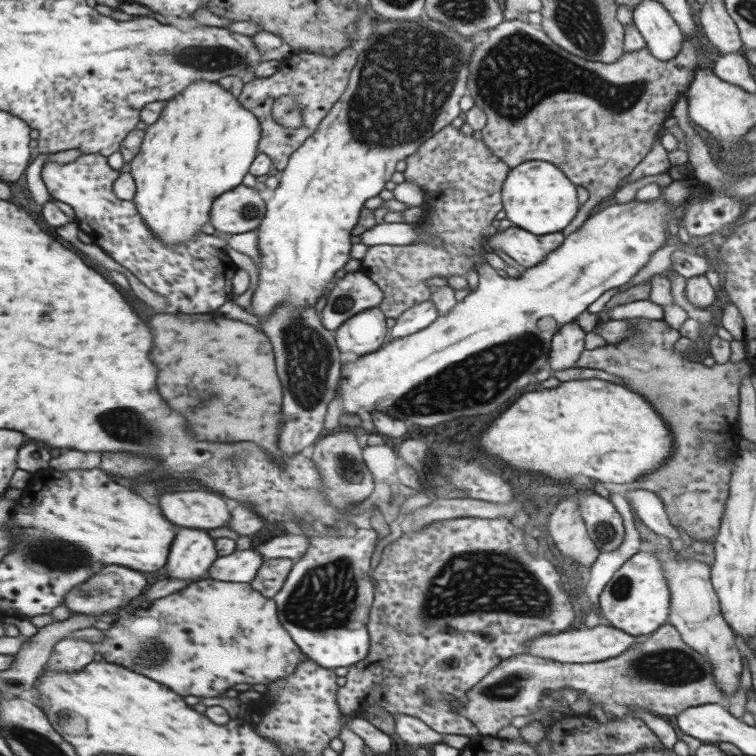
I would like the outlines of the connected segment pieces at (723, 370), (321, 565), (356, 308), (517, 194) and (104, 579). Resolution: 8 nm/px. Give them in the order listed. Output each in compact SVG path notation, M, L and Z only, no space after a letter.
M630 318L627 319L626 322L630 322L632 326L634 326L634 330L636 333L625 340L623 342L619 342L619 344L605 344L601 348L593 348L593 350L583 351L583 354L580 354L580 357L576 361L574 368L596 368L597 370L604 370L607 374L612 374L617 378L622 380L625 386L631 386L632 391L637 391L642 395L643 398L646 399L647 402L653 406L653 409L657 411L659 418L662 418L662 421L665 422L666 427L671 430L671 438L673 442L673 446L669 456L666 458L666 461L663 464L658 464L656 469L653 469L649 474L643 475L639 477L639 488L641 490L648 490L649 492L655 493L662 502L664 506L664 511L666 512L668 521L671 525L676 528L680 528L691 538L692 540L700 541L706 540L706 542L713 543L716 540L716 536L718 536L718 529L720 528L721 521L723 520L724 514L724 502L727 501L728 492L730 492L730 486L728 482L730 482L730 477L732 474L732 468L734 468L734 453L735 449L731 451L727 451L726 457L718 457L716 455L716 448L718 446L724 446L724 442L730 438L730 436L735 436L738 438L737 434L737 424L738 421L738 406L739 406L739 385L740 380L743 376L749 376L750 374L750 364L747 361L747 357L742 358L739 362L724 362L723 364L717 365L717 376L709 376L709 370L705 368L703 364L697 364L696 362L689 362L681 352L676 351L674 349L674 344L677 342L680 337L679 331L677 329L673 329L663 321L663 319L659 320L651 320L648 318Z
M355 529L348 537L330 537L321 533L311 534L308 538L307 554L297 561L289 574L281 592L274 596L278 603L279 619L287 626L289 634L306 654L305 658L326 669L350 667L355 662L362 661L369 652L370 638L367 638L365 622L371 602L374 602L374 592L369 582L369 558L375 546L373 529Z
M359 270L345 273L326 294L321 324L334 331L354 314L377 307L382 302L382 296L382 289L367 274Z
M525 161L510 168L501 188L503 212L515 227L534 235L558 233L574 220L580 205L575 200L575 186L554 163Z
M105 566L103 572L99 572L95 578L91 578L83 586L75 587L67 594L64 606L75 615L112 616L129 606L137 597L141 597L147 584L149 584L149 580L145 578L145 574L141 574L137 570L131 570L125 566Z

